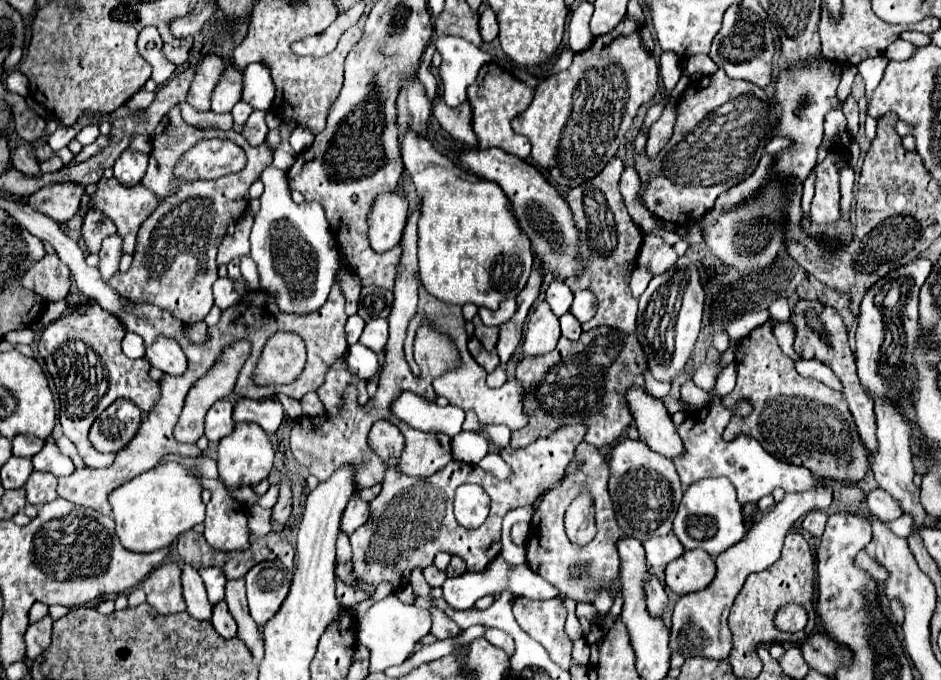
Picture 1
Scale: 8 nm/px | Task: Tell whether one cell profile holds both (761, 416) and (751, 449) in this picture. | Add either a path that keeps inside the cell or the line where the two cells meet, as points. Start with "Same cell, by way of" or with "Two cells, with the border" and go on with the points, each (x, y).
Two cells, with the border (734, 413), (728, 426), (724, 429), (722, 435), (724, 441), (733, 441), (741, 434), (749, 435), (757, 439), (760, 445), (778, 461), (803, 467)

